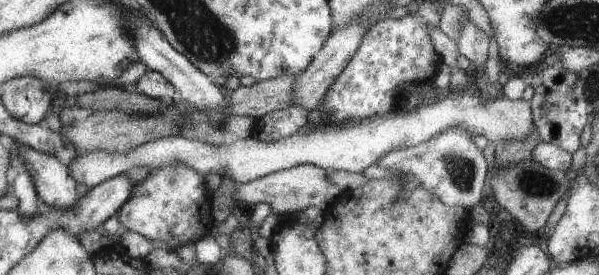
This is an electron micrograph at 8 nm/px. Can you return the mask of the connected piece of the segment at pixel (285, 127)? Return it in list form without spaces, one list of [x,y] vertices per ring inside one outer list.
[[[292,105],[263,114],[255,118],[254,136],[265,143],[290,136],[305,124],[307,113],[307,110]]]

